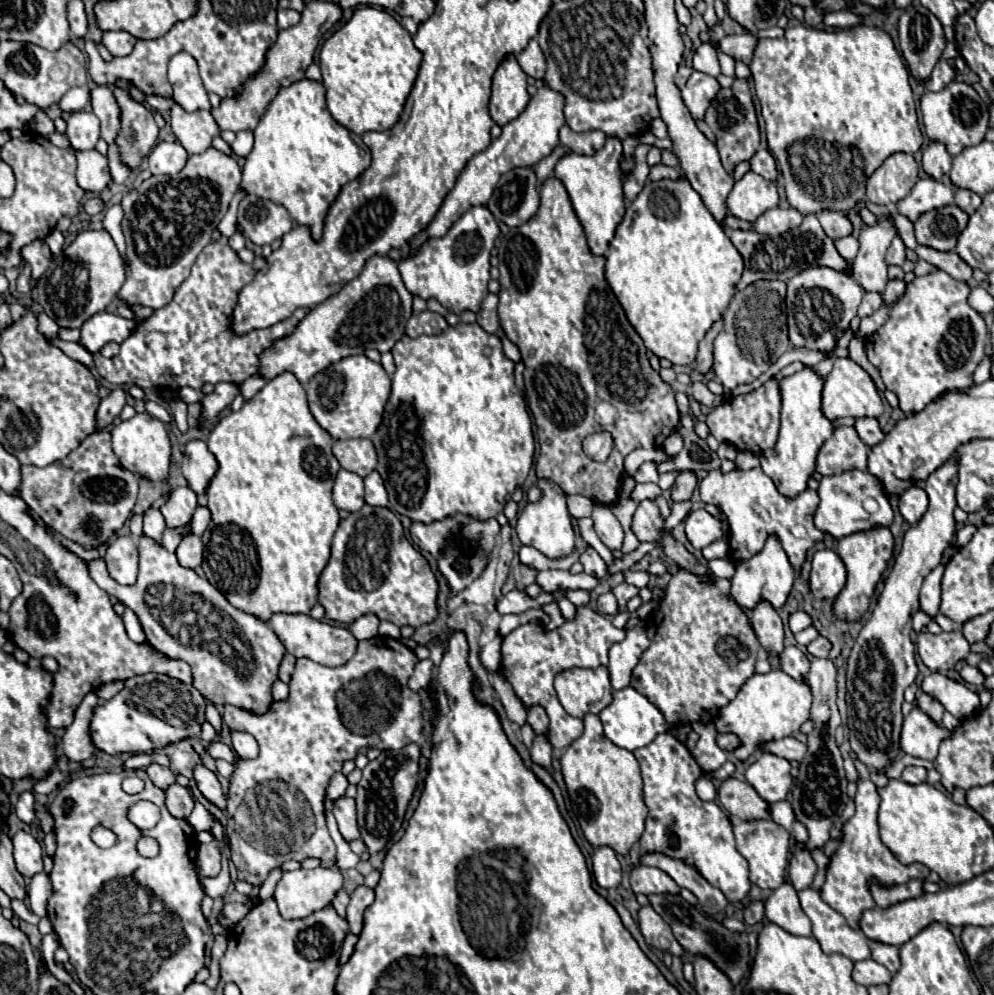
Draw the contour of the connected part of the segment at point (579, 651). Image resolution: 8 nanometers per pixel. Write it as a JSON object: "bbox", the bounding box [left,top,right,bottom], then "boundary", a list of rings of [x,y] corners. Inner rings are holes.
{"bbox":[500,607,624,749],"boundary":[[[578,607],[576,619],[566,621],[562,627],[544,633],[540,625],[522,625],[508,633],[502,641],[502,667],[500,671],[512,683],[516,695],[527,711],[532,705],[542,705],[550,717],[548,741],[554,749],[568,747],[584,731],[582,719],[576,719],[564,711],[554,688],[554,677],[562,669],[570,667],[600,667],[608,663],[608,649],[624,639],[624,629],[616,629],[608,617],[592,611],[590,607]]]}

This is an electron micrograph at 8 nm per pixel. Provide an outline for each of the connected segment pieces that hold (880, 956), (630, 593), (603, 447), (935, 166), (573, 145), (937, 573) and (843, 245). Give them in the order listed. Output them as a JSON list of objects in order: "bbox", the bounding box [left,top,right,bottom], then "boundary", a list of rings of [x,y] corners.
[{"bbox":[868,941,900,973],"boundary":[[[868,941],[870,951],[872,951],[872,959],[882,963],[890,973],[896,973],[900,969],[900,957],[898,957],[898,947],[894,945],[886,945],[880,941]]]},{"bbox":[612,583,638,611],"boundary":[[[620,583],[618,587],[614,587],[612,589],[612,593],[616,595],[616,599],[618,599],[618,605],[620,605],[620,611],[626,611],[626,603],[634,597],[634,595],[638,595],[638,589],[634,587],[634,585],[630,585],[630,583]]]},{"bbox":[584,431,613,462],"boundary":[[[606,431],[594,433],[584,439],[584,453],[595,461],[604,462],[608,458],[612,446],[613,439]]]},{"bbox":[922,141,952,181],"boundary":[[[930,141],[928,149],[924,151],[924,159],[922,159],[924,171],[932,179],[940,181],[950,171],[950,163],[952,163],[952,155],[948,153],[948,149],[944,149],[944,145],[940,145],[938,141]]]},{"bbox":[560,125,606,155],"boundary":[[[568,125],[560,129],[560,143],[570,147],[574,153],[580,155],[594,155],[606,141],[606,135],[602,131],[588,131],[588,133],[576,133]]]},{"bbox":[920,565,944,617],"boundary":[[[938,565],[936,569],[932,569],[928,573],[928,577],[924,579],[924,585],[920,589],[920,609],[924,609],[930,617],[934,617],[938,613],[938,607],[940,607],[942,573],[944,573],[944,565]]]},{"bbox":[834,235,860,261],"boundary":[[[852,235],[834,239],[834,245],[836,245],[838,253],[840,253],[846,261],[852,261],[852,259],[856,257],[856,253],[858,253],[858,247],[860,247],[860,245],[858,245],[858,239],[852,237]]]}]

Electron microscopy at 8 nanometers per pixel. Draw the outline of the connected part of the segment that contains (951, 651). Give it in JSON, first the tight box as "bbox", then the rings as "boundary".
{"bbox":[916,631,970,673],"boundary":[[[942,631],[938,635],[934,633],[920,633],[916,643],[918,655],[922,663],[930,671],[944,673],[954,667],[954,663],[970,653],[970,645],[962,631]]]}

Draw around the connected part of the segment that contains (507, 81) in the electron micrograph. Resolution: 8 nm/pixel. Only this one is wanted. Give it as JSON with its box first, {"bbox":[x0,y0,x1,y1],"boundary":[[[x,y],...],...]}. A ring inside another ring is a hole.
{"bbox":[490,57,530,127],"boundary":[[[514,57],[504,59],[492,79],[490,117],[504,127],[524,111],[528,101],[530,95],[526,91],[526,73]]]}

